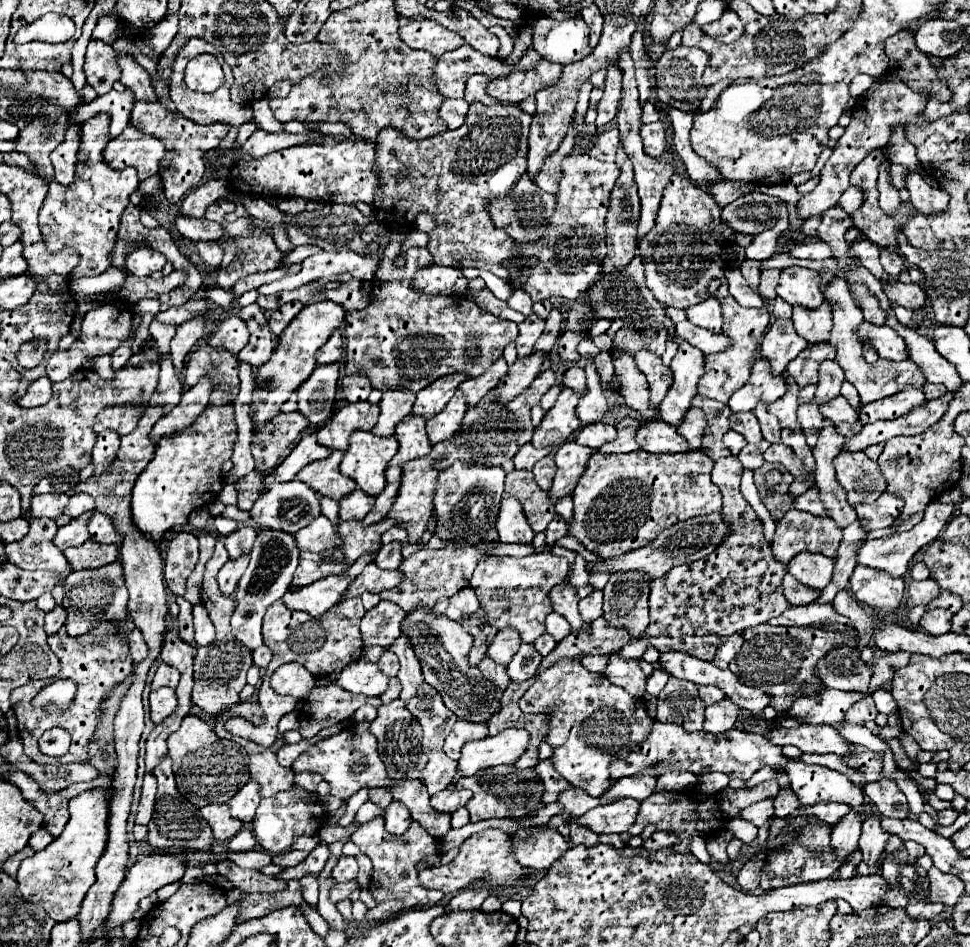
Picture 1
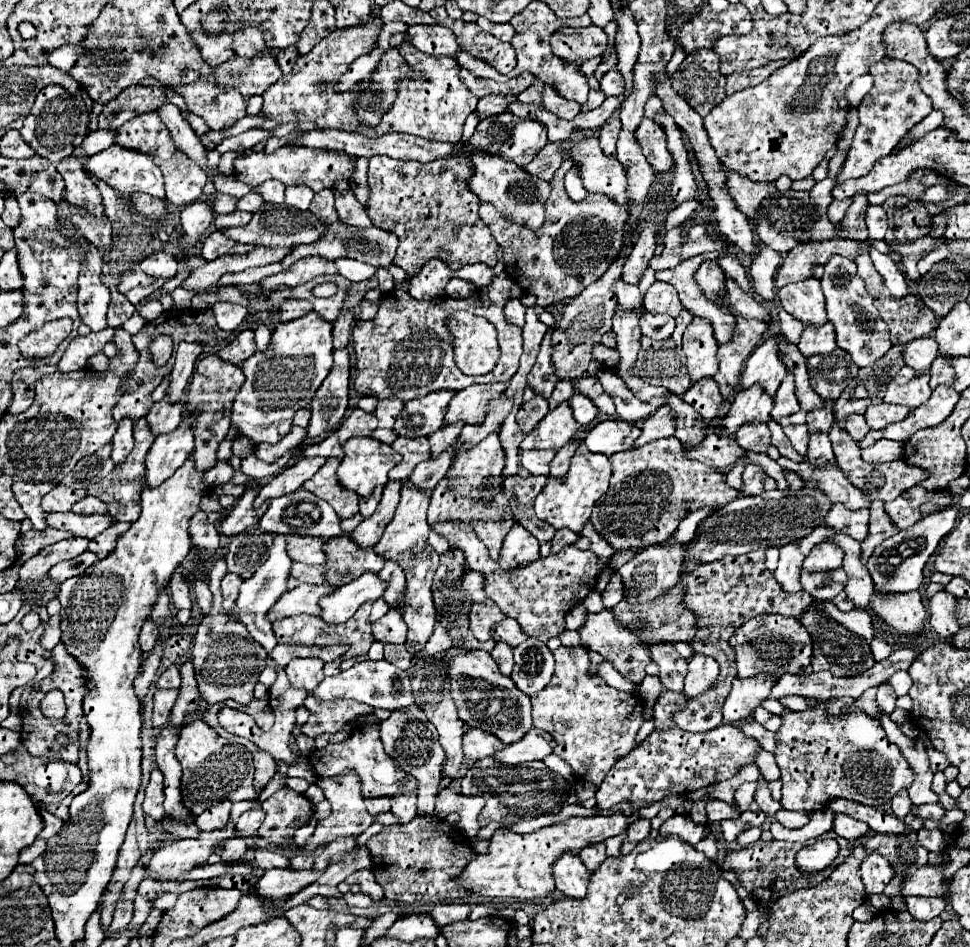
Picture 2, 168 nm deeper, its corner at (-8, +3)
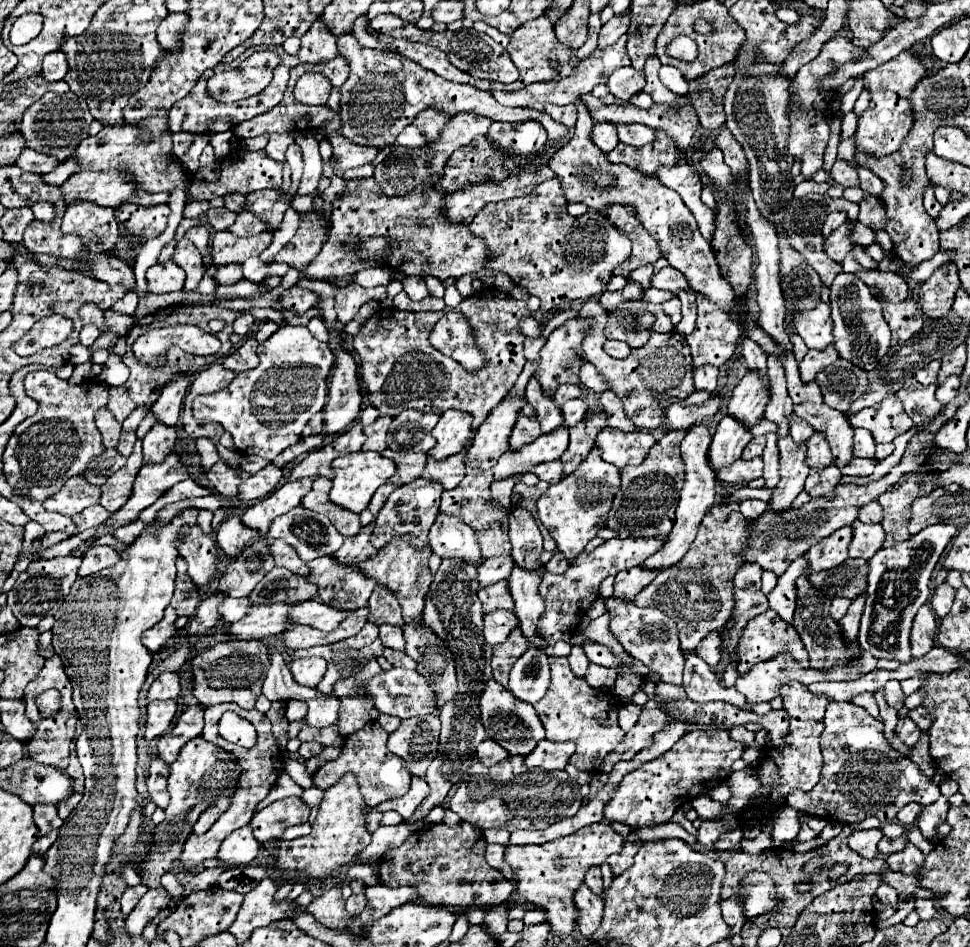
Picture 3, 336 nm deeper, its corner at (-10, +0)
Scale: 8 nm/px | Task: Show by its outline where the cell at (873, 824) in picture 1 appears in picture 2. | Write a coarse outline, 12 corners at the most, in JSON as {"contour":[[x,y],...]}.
{"contour":[[876,851],[862,863],[868,895],[882,893],[894,869]]}

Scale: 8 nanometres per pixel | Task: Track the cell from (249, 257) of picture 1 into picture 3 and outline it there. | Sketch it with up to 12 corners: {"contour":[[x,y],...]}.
{"contour":[[248,210],[240,212],[228,232],[238,237],[266,230],[264,222]]}

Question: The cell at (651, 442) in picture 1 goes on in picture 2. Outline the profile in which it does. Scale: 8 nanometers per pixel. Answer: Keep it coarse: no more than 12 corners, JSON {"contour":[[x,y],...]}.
{"contour":[[710,433],[690,459],[724,473],[746,451],[728,435]]}

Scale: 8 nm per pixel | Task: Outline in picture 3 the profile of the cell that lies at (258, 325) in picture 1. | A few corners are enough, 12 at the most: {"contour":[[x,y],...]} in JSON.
{"contour":[[322,316],[308,322],[314,338],[328,342],[328,330]]}

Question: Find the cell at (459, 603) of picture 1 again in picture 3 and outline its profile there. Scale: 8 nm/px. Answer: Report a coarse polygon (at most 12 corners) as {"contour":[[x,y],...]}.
{"contour":[[512,556],[484,560],[478,568],[480,586],[508,578]]}

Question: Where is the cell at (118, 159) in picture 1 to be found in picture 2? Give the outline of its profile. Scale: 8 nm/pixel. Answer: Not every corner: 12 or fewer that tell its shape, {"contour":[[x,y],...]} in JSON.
{"contour":[[112,145],[84,163],[120,197],[165,198],[150,155]]}

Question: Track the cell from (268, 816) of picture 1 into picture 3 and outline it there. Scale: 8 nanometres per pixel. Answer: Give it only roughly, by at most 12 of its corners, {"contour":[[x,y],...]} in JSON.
{"contour":[[290,796],[258,810],[256,840],[278,840],[308,822],[310,806]]}

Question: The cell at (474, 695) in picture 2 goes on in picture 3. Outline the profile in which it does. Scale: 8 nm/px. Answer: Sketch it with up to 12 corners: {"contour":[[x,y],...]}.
{"contour":[[494,678],[478,698],[488,738],[526,756],[544,738],[534,706]]}

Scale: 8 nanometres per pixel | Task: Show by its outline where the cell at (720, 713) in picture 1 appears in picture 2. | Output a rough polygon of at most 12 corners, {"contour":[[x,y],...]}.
{"contour":[[778,677],[734,679],[722,723],[746,719]]}

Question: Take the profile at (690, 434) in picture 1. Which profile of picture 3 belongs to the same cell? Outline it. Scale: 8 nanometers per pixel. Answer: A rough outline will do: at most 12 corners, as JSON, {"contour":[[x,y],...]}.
{"contour":[[694,368],[696,390],[714,392],[718,368]]}

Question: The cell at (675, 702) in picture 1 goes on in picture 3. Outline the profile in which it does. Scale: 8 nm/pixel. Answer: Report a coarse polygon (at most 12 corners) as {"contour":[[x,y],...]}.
{"contour":[[744,562],[734,574],[734,608],[720,628],[728,656],[722,686],[738,672],[736,644],[744,626],[766,612],[762,566]]}

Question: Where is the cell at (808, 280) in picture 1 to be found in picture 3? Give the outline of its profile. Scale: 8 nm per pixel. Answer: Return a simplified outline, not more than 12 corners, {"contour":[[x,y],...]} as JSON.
{"contour":[[830,306],[794,312],[794,328],[808,348],[832,342]]}

